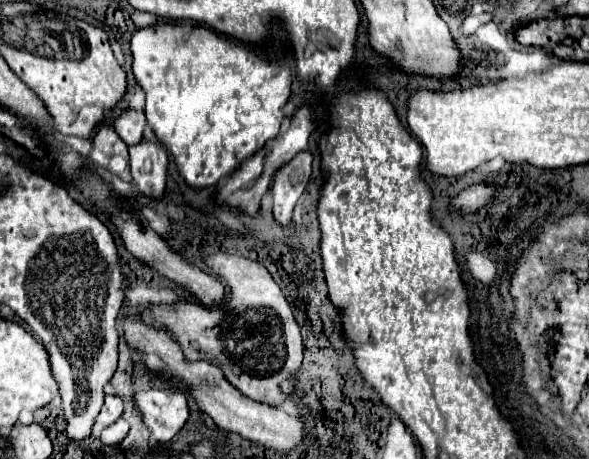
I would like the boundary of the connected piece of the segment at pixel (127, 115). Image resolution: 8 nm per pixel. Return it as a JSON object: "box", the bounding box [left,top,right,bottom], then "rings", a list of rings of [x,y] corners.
{"box":[114,109,146,145],"rings":[[[124,109],[120,117],[114,119],[114,129],[122,137],[126,145],[134,145],[134,141],[142,139],[142,129],[146,125],[146,117],[142,109]]]}

